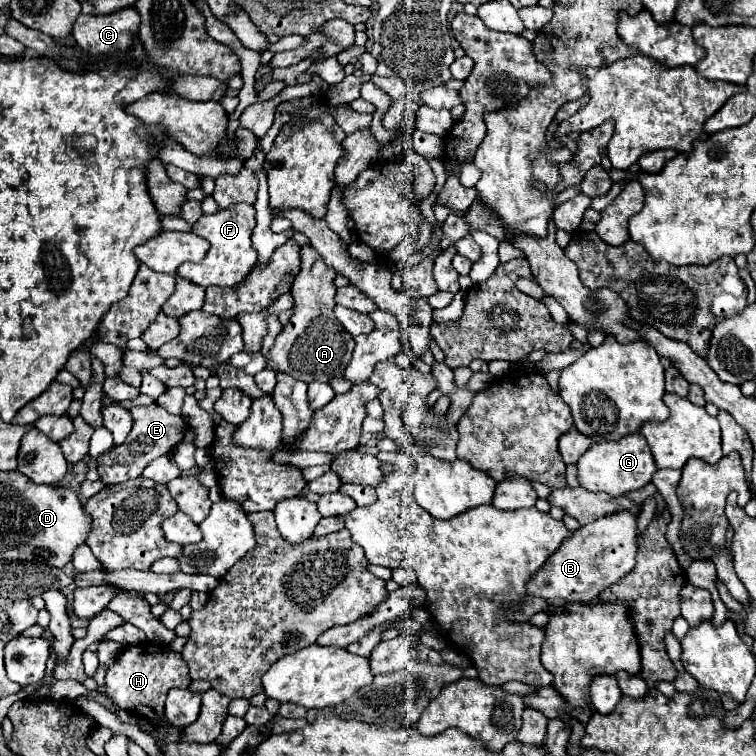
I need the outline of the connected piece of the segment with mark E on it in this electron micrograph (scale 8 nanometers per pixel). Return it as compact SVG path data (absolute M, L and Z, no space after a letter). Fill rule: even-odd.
M151 403L147 407L133 407L131 415L133 415L133 429L125 439L125 443L119 447L113 447L111 451L107 451L103 457L97 459L97 471L105 485L137 479L143 467L147 467L147 463L169 453L181 441L181 435L185 435L187 431L187 423L181 415L173 415L157 403Z

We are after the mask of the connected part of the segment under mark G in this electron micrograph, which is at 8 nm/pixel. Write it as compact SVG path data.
M641 433L627 435L621 441L605 441L605 443L591 445L577 463L577 479L583 489L593 493L603 491L613 497L621 497L629 491L641 489L643 485L651 483L655 471L657 467L655 467L651 449Z

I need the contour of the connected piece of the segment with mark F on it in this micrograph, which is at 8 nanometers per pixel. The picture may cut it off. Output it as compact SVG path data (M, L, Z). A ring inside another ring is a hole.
M237 203L227 209L219 209L213 215L203 215L195 225L193 233L207 239L211 243L205 259L201 263L183 263L177 273L181 277L191 279L201 287L219 285L219 287L233 287L245 279L251 271L253 263L257 263L257 251L251 245L251 233L255 227L255 207L247 203Z

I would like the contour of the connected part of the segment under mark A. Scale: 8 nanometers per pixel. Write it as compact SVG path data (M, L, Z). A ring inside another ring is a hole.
M301 247L301 271L291 285L293 295L293 315L285 329L277 335L275 345L269 353L271 367L281 369L283 373L291 373L295 379L311 383L325 381L329 383L333 377L341 375L351 361L351 353L355 347L353 337L337 323L333 315L335 307L335 287L333 287L335 271L325 265L321 255L313 247ZM299 339L299 341L297 341ZM291 347L293 347L293 369L291 369Z

